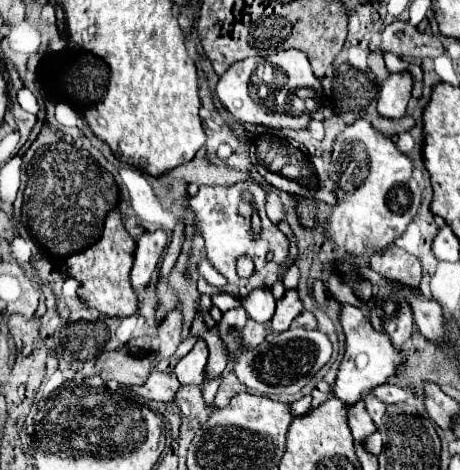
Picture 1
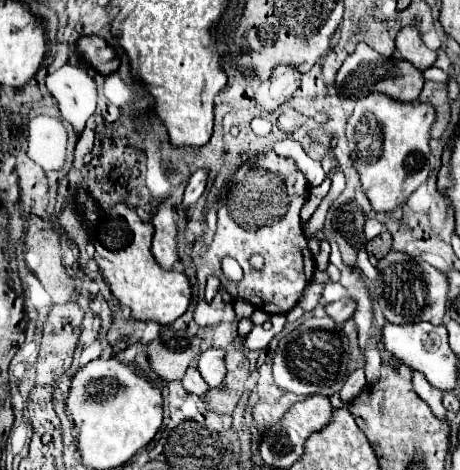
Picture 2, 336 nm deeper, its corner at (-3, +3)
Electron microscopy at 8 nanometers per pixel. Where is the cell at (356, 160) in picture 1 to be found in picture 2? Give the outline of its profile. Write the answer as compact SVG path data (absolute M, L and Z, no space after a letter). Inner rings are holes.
M370 93L356 101L356 109L348 119L346 137L352 145L352 159L358 169L366 197L374 211L392 211L400 207L426 179L430 173L430 127L436 121L436 111L430 103L420 101L398 101L384 93Z

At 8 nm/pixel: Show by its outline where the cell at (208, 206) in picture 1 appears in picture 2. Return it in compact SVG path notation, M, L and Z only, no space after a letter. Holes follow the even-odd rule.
M274 151L260 153L246 163L232 175L224 193L216 203L216 233L212 243L208 245L202 257L194 259L198 271L198 301L194 309L194 321L200 327L218 325L222 321L234 321L234 299L248 299L256 309L262 309L270 315L274 313L288 313L298 301L304 297L306 287L314 279L314 255L308 247L308 239L302 231L300 209L306 203L310 193L310 185L306 175L294 165L292 159L276 155ZM252 253L260 253L266 261L262 271L254 271L248 263ZM224 257L232 257L240 263L244 277L242 281L226 281L220 261ZM216 275L222 279L226 293L232 297L230 303L222 299L218 293L210 303L204 299L206 277Z

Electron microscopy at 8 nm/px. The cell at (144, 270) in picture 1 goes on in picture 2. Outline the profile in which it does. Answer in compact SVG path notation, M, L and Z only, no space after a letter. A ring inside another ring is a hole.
M162 203L154 217L152 225L156 229L154 239L152 239L152 253L154 259L160 263L164 269L172 269L174 263L178 261L178 227L176 227L176 211L172 205Z

